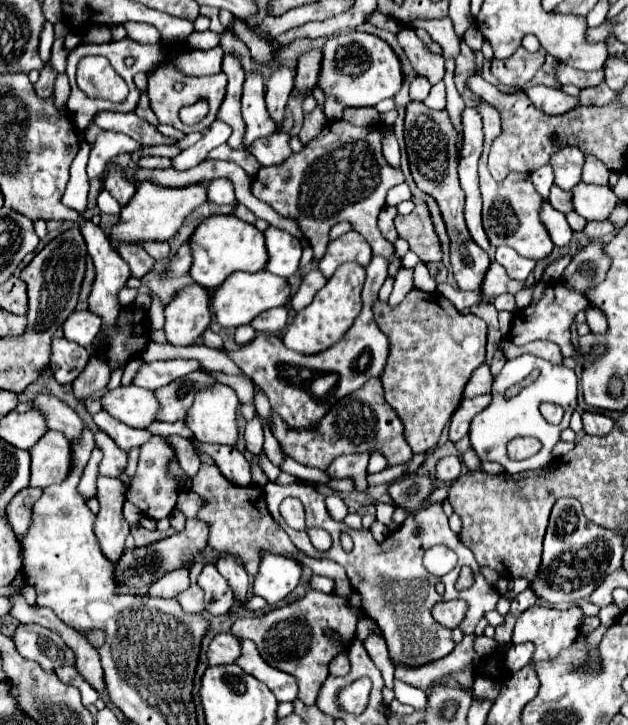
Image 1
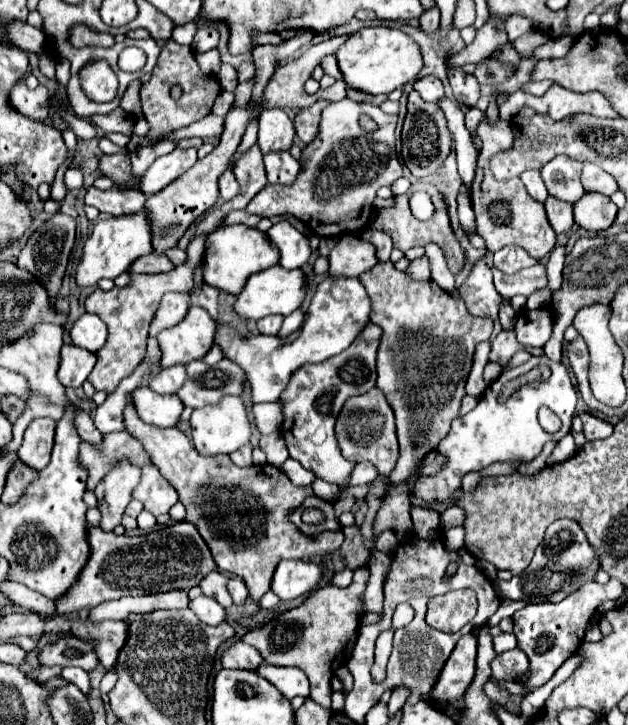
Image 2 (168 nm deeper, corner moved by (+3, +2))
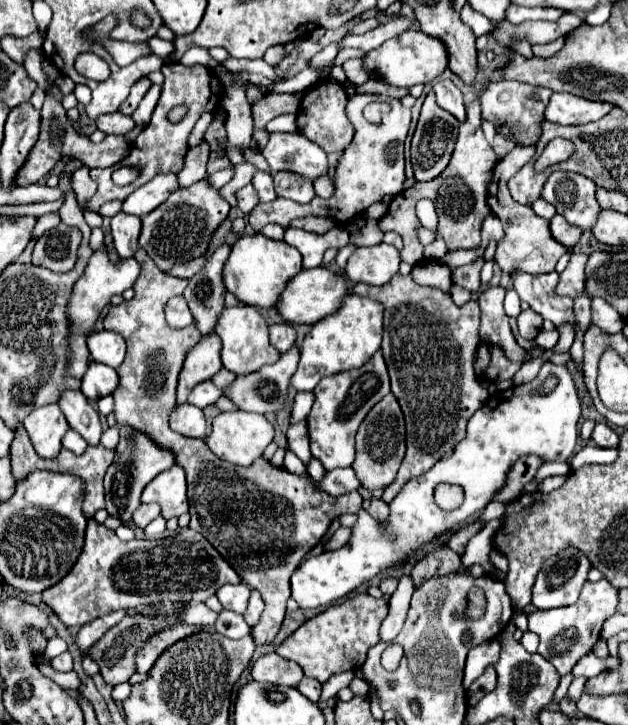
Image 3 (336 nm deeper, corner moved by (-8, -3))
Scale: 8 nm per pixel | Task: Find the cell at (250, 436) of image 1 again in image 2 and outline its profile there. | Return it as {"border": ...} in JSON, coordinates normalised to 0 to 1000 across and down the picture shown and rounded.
{"border":[[[428,554],[428,557],[406,557],[403,560],[403,577],[409,585],[409,593],[416,599],[441,596],[447,588],[447,557]]]}

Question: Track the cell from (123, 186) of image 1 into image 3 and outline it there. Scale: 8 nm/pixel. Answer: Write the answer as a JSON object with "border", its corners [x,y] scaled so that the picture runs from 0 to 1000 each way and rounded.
{"border":[[[188,294],[178,299],[178,330],[191,357],[207,357],[220,346],[220,324],[223,324],[223,299]]]}

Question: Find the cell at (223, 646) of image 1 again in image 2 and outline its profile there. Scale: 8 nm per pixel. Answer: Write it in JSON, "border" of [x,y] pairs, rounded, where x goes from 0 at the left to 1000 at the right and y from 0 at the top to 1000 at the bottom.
{"border":[[[374,883],[352,905],[352,919],[355,921],[409,924],[416,916],[419,916],[419,908],[412,905],[412,899],[403,891],[384,886],[384,883]]]}

